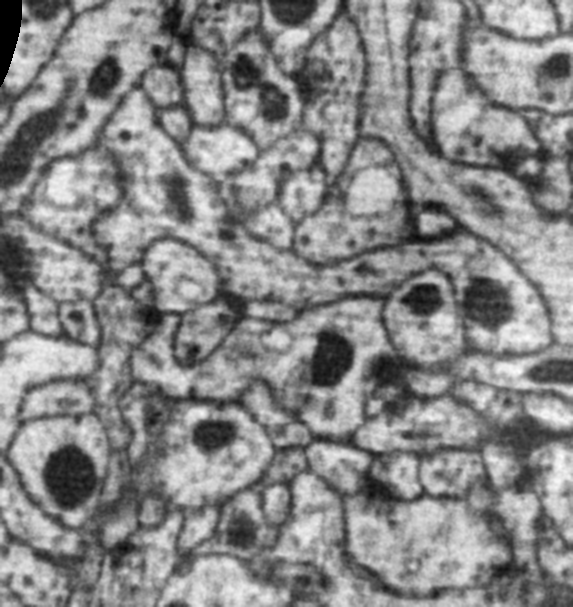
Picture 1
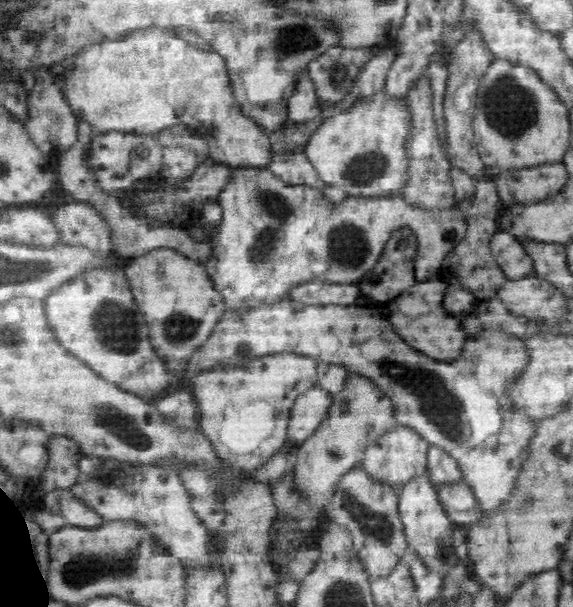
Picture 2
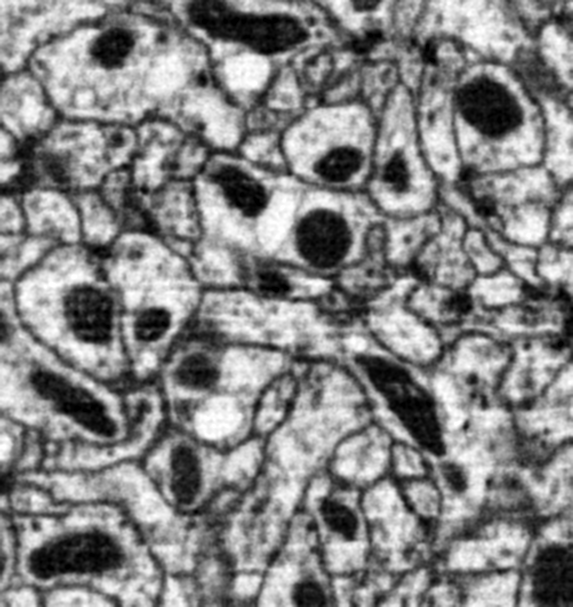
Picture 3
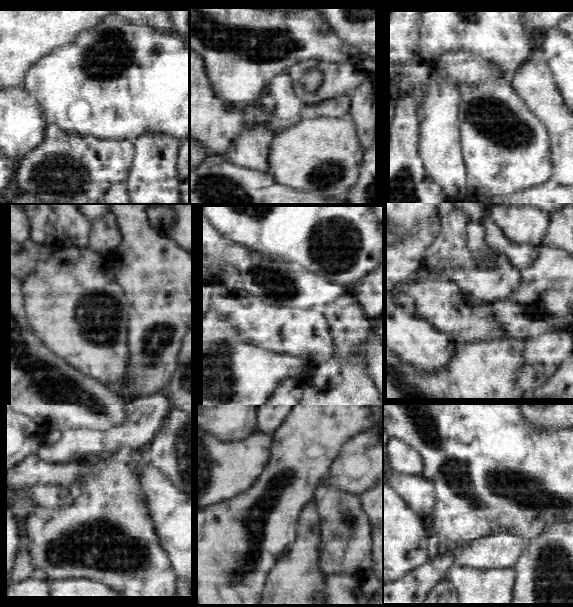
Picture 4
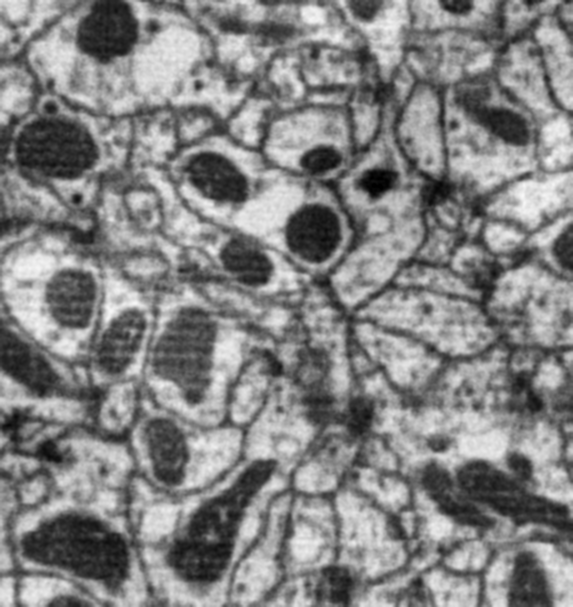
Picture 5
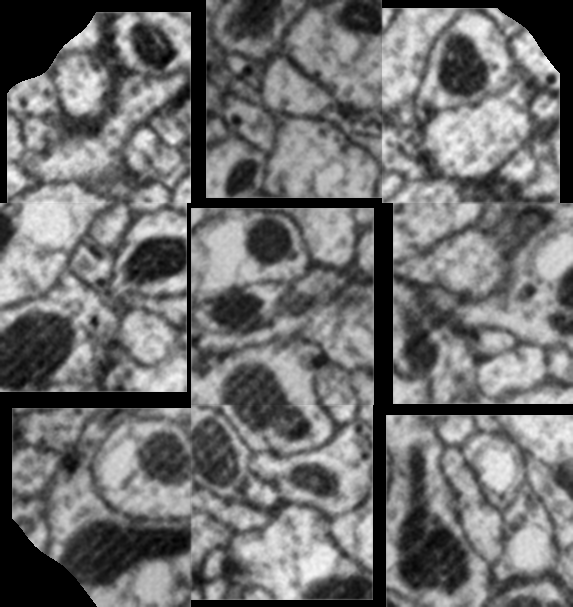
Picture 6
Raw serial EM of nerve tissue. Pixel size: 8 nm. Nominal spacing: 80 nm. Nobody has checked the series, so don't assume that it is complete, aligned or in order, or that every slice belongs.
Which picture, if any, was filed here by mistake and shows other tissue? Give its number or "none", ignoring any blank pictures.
none

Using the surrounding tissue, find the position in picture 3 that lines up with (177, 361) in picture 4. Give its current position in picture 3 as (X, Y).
(166, 358)

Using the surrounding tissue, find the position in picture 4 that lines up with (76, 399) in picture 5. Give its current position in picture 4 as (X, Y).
(100, 405)

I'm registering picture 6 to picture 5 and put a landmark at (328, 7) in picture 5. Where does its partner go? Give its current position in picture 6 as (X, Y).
(130, 79)

